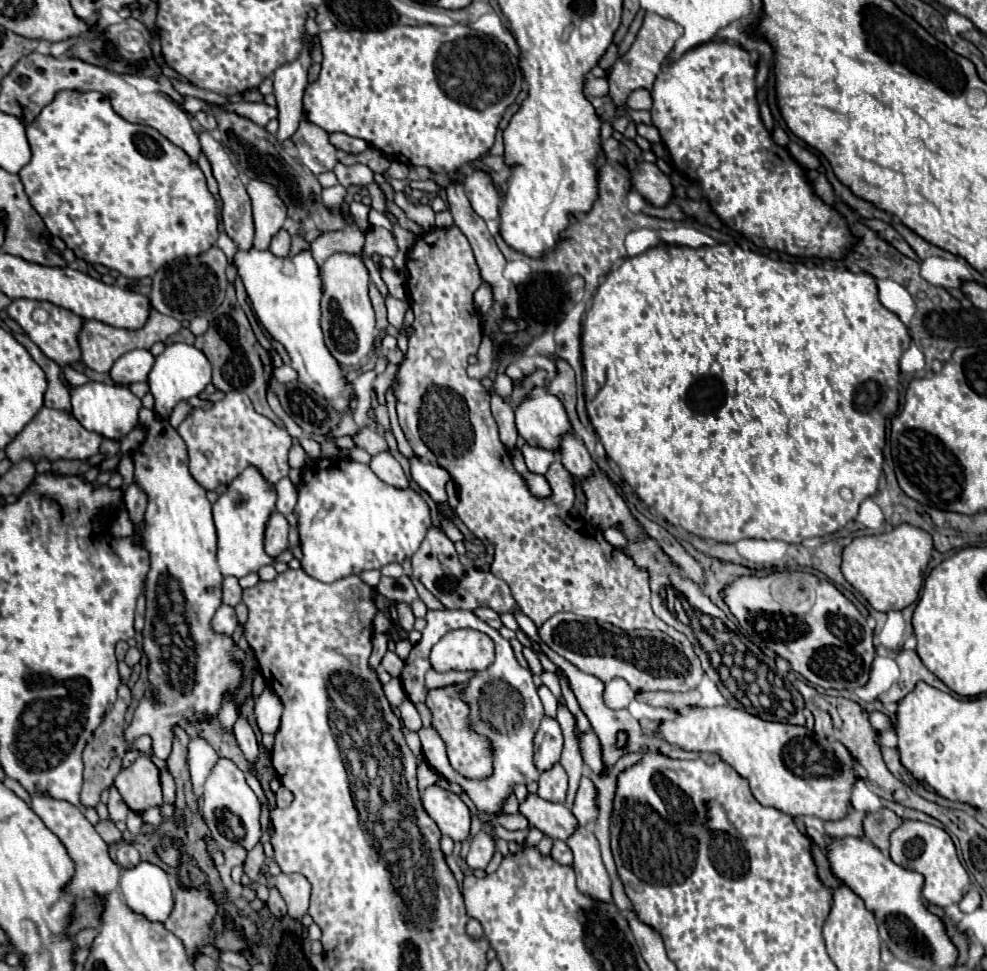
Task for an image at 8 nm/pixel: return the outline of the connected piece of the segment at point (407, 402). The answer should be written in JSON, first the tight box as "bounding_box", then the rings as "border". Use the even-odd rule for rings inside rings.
{"bounding_box":[396,228,686,642],"border":[[[458,228],[450,230],[432,230],[430,234],[418,236],[416,244],[406,254],[408,268],[408,300],[414,312],[412,336],[408,338],[408,352],[400,364],[400,388],[396,390],[396,410],[398,420],[404,430],[406,440],[410,442],[414,454],[426,462],[438,464],[450,472],[456,482],[460,504],[456,508],[460,520],[468,526],[468,530],[478,540],[488,540],[494,546],[494,560],[490,570],[494,576],[502,578],[510,588],[520,606],[520,610],[540,626],[554,612],[574,612],[586,618],[604,620],[622,630],[662,630],[678,642],[686,642],[686,636],[672,626],[664,624],[650,606],[650,588],[648,588],[648,572],[644,568],[636,568],[624,550],[614,548],[604,540],[600,528],[588,524],[582,518],[570,516],[574,506],[574,486],[564,470],[564,466],[556,460],[550,464],[544,478],[550,484],[550,496],[534,496],[530,488],[516,488],[516,470],[506,454],[500,450],[500,438],[496,430],[496,422],[490,414],[490,392],[482,386],[480,380],[474,380],[466,374],[468,356],[478,352],[482,328],[480,314],[474,306],[474,292],[480,288],[480,272],[472,254],[472,248],[466,236]],[[446,390],[452,390],[458,398],[442,398]]]}

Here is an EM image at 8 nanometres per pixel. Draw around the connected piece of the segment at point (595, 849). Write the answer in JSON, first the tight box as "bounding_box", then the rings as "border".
{"bounding_box":[566,824,610,902],"border":[[[578,824],[576,832],[568,836],[566,844],[574,854],[574,872],[578,878],[578,888],[596,900],[610,902],[610,878],[604,868],[596,836],[588,828]]]}

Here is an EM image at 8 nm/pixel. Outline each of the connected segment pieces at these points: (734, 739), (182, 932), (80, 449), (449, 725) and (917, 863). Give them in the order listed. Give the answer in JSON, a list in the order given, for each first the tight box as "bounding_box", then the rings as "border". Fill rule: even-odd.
[{"bounding_box":[660,708,858,822],"border":[[[692,708],[678,720],[664,720],[660,734],[684,750],[714,752],[748,780],[762,806],[774,806],[788,816],[816,816],[824,822],[842,820],[850,808],[852,788],[858,780],[856,758],[834,738],[818,738],[804,726],[760,720],[744,710]]]},{"bounding_box":[164,886,216,954],"border":[[[174,886],[174,910],[164,926],[174,932],[186,946],[188,954],[196,954],[200,946],[208,944],[210,922],[216,914],[216,904],[208,898],[206,892],[188,888],[182,890]]]},{"bounding_box":[6,408,102,462],"border":[[[42,408],[34,420],[6,446],[6,454],[10,462],[20,462],[22,458],[32,458],[38,462],[42,456],[48,460],[58,460],[58,458],[90,458],[98,454],[100,450],[102,436],[96,432],[90,432],[80,426],[74,416],[62,412],[62,410],[52,410],[52,408]]]},{"bounding_box":[426,683,492,778],"border":[[[460,683],[433,689],[426,698],[426,706],[432,710],[432,724],[446,742],[450,764],[466,778],[486,778],[492,772],[492,754],[488,748],[488,740],[484,736],[476,736],[468,732],[468,722],[466,722],[468,706],[460,700],[460,693],[465,687],[466,683]]]},{"bounding_box":[890,820,970,908],"border":[[[904,820],[890,836],[890,858],[898,866],[912,872],[920,872],[924,876],[922,898],[928,900],[930,904],[936,904],[940,908],[958,904],[970,890],[968,872],[964,870],[964,866],[956,856],[952,838],[942,828],[916,820]]]}]

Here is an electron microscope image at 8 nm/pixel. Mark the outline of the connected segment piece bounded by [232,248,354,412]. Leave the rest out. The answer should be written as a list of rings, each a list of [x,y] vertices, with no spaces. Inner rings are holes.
[[[256,248],[236,250],[232,264],[236,266],[238,278],[246,288],[246,294],[252,302],[252,310],[256,312],[262,326],[272,334],[272,338],[286,348],[292,360],[292,368],[298,372],[300,382],[310,386],[318,396],[330,400],[330,404],[338,412],[344,412],[348,406],[348,398],[344,398],[342,392],[350,396],[354,394],[354,388],[346,384],[340,364],[332,358],[332,354],[324,346],[320,328],[322,280],[318,276],[318,266],[310,256],[310,250],[294,258],[278,258],[270,250],[256,250]]]

